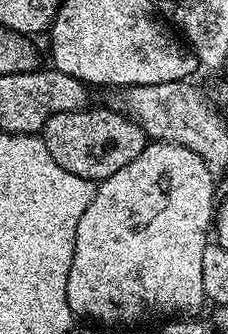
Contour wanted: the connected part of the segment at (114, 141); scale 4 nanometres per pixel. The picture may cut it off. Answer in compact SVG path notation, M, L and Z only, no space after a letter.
M89 107L79 113L54 115L45 123L42 136L50 155L54 155L57 163L64 165L66 171L79 177L85 177L87 181L93 183L105 181L108 178L109 170L107 168L92 169L92 165L88 161L108 157L112 167L121 169L134 163L134 159L138 159L138 155L142 155L142 151L150 143L148 134L138 121L117 112L112 107L110 109Z

